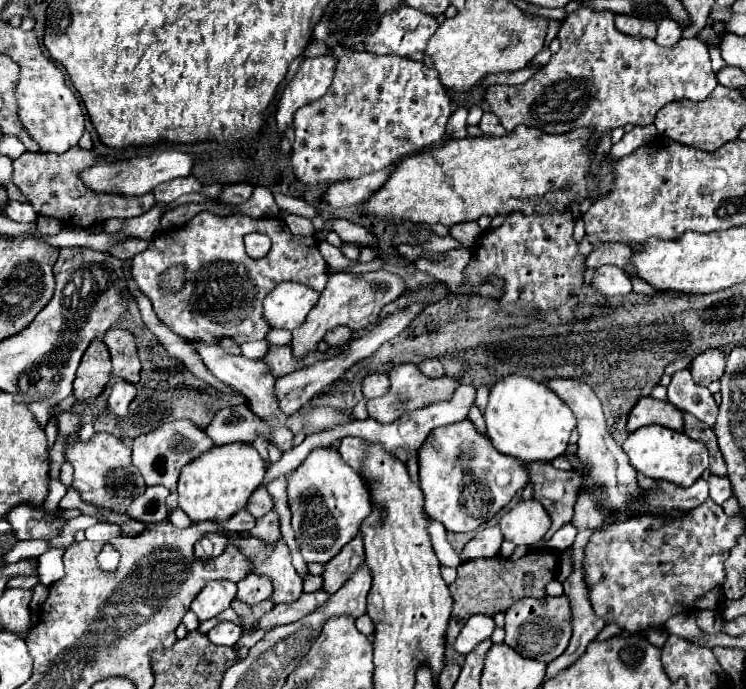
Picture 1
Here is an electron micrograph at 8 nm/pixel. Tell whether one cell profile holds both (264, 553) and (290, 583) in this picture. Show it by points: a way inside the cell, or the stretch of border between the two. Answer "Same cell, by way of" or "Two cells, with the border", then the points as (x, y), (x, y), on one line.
Same cell, by way of (262, 568)

